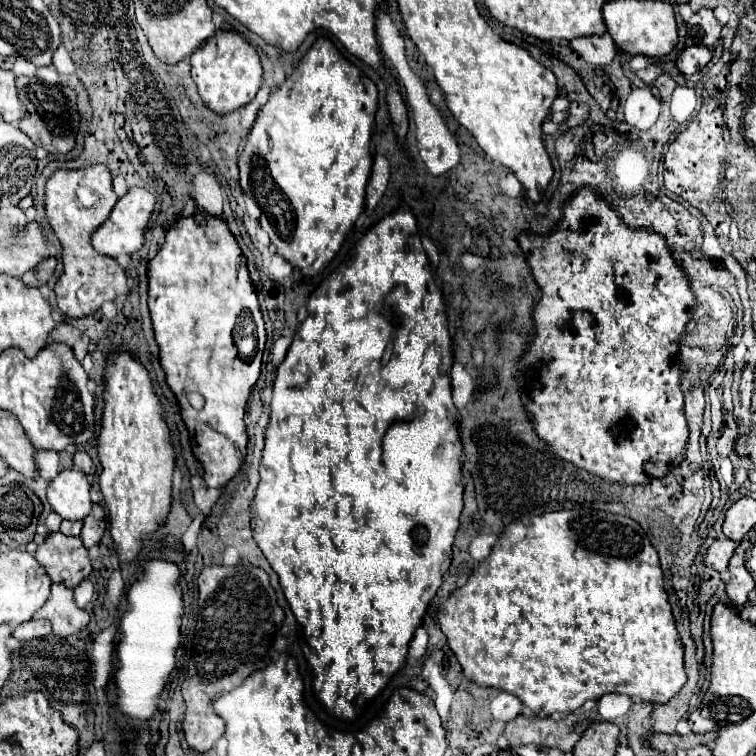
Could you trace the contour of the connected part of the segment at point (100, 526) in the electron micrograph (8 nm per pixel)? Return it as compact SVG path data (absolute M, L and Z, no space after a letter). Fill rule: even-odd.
M92 504L92 512L90 512L90 516L84 518L84 528L80 534L84 546L90 548L90 546L98 544L104 530L106 530L106 512L100 504Z

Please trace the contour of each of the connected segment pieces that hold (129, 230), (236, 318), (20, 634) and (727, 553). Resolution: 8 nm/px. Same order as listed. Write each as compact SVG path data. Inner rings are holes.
M130 188L128 194L124 194L114 210L110 212L110 216L106 218L106 222L102 226L96 228L96 232L92 234L92 246L96 252L106 254L106 256L120 256L120 254L132 254L136 250L142 248L144 244L144 230L148 226L148 218L154 210L154 202L156 198L144 190L144 188Z
M196 206L192 216L178 216L176 224L166 230L166 240L160 246L158 254L148 262L148 282L150 296L148 308L152 314L152 326L156 342L160 346L160 362L166 370L166 382L174 390L180 406L182 418L188 426L190 436L196 440L194 454L204 466L204 482L208 488L222 488L226 482L240 470L240 464L246 456L246 426L244 426L244 408L252 386L260 376L260 360L266 342L264 320L258 304L256 286L250 278L246 258L228 228L228 222L222 216L212 216L204 208ZM248 310L256 326L256 354L246 360L238 356L238 346L234 344L234 328L240 322L242 312ZM198 392L204 398L204 408L196 410L188 402L188 394Z
M28 620L20 626L14 628L12 638L16 640L32 640L32 638L40 638L40 636L48 636L52 632L48 620Z
M720 538L720 540L714 540L712 546L708 548L706 552L706 558L704 558L704 564L720 574L724 574L728 570L728 560L732 556L732 552L736 550L736 542L734 540L728 540L728 538Z

